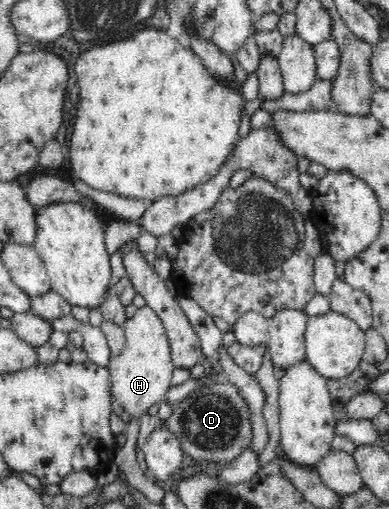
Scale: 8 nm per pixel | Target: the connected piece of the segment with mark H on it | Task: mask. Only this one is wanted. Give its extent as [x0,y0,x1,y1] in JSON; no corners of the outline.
[108,304,176,419]

